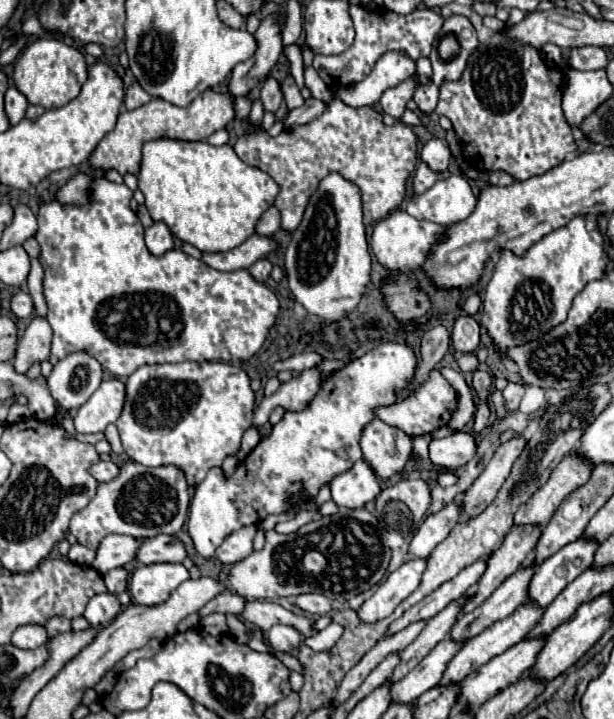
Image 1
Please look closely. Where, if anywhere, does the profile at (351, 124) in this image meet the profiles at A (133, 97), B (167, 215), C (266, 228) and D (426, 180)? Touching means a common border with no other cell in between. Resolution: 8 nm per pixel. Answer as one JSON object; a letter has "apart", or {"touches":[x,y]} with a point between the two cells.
{"A":"apart","B":{"touches":[260,170]},"C":{"touches":[278,214]},"D":{"touches":[413,175]}}

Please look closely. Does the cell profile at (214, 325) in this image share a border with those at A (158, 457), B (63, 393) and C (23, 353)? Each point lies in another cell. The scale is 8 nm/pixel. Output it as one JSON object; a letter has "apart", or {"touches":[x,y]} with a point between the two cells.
{"A":{"touches":[182,361]},"B":{"touches":[88,354]},"C":{"touches":[52,335]}}

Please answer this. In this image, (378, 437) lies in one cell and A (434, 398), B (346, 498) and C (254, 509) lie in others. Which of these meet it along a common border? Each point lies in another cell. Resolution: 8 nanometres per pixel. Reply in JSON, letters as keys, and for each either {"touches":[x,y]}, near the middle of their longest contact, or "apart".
{"A":{"touches":[393,426]},"B":{"touches":[372,469]},"C":{"touches":[359,437]}}

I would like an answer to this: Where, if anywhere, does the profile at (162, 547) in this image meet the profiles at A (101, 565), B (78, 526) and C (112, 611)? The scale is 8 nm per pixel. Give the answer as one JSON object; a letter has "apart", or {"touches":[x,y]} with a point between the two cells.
{"A":{"touches":[138,550]},"B":{"touches":[159,534]},"C":"apart"}

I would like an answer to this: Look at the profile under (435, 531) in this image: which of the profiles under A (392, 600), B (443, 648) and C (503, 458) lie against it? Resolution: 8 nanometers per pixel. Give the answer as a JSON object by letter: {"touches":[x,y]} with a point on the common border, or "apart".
{"A":{"touches":[419,557]},"B":"apart","C":{"touches":[461,507]}}

